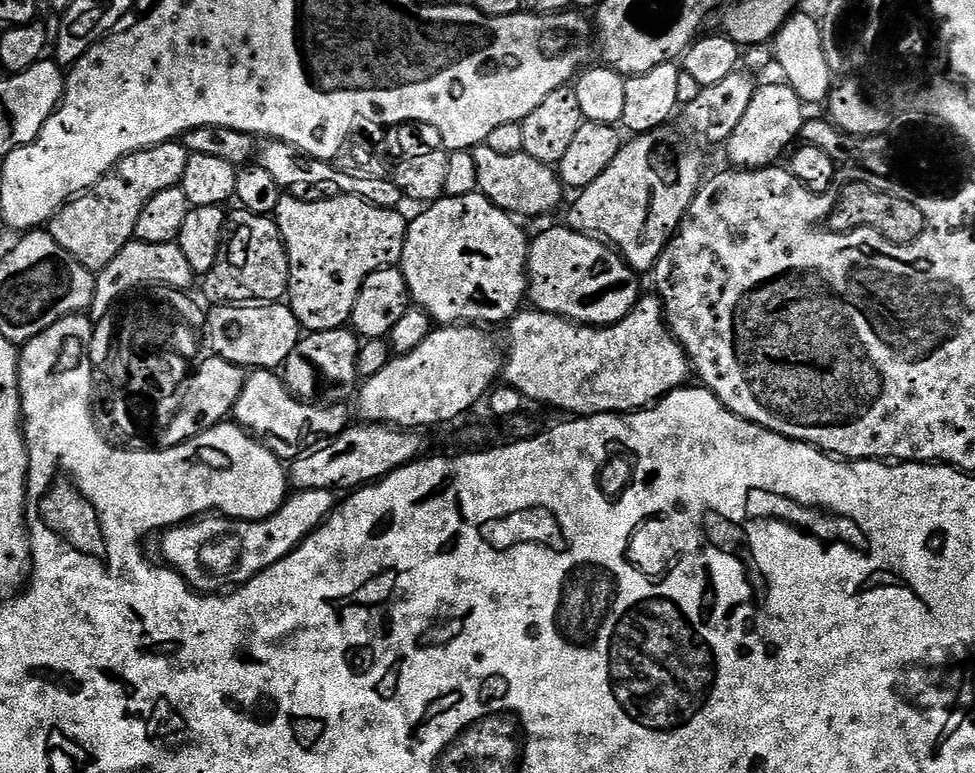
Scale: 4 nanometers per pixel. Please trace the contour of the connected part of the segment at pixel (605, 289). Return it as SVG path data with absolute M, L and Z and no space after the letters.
M548 228L540 237L531 241L528 250L528 294L532 300L531 307L541 312L549 312L555 316L565 316L567 320L575 320L578 324L603 326L617 324L630 310L642 295L640 289L641 277L625 262L623 256L611 244L595 235L586 232L575 232L574 229Z

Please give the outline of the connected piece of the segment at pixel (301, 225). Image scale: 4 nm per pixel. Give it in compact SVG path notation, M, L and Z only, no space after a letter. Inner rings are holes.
M291 194L281 195L274 219L288 255L286 303L305 333L345 327L352 319L355 300L367 276L380 268L399 265L409 226L402 213L394 208L379 208L357 196L301 198Z

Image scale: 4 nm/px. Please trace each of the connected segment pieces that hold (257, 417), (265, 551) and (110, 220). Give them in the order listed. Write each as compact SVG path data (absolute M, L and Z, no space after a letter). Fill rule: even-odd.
M257 368L244 377L242 394L238 394L234 409L234 420L245 432L271 445L281 461L288 462L303 454L305 446L311 445L315 436L331 438L346 431L350 427L348 406L344 402L318 404L300 400L287 388L283 375L267 368Z
M329 490L297 491L264 520L234 520L231 516L208 514L169 528L160 544L163 563L201 594L220 594L248 584L259 572L286 558L327 520L338 503L332 496Z
M169 142L122 157L95 186L62 205L48 221L46 231L66 254L86 266L89 272L99 272L118 258L118 250L132 243L146 202L150 202L154 194L179 185L186 174L189 155L183 143Z

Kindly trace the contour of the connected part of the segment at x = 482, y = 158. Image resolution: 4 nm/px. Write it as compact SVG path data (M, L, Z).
M486 146L475 149L472 157L474 166L478 166L479 192L504 212L511 212L517 218L544 216L560 203L565 203L566 189L560 182L557 169L551 164L538 162L538 158L530 158L524 151L503 156Z

